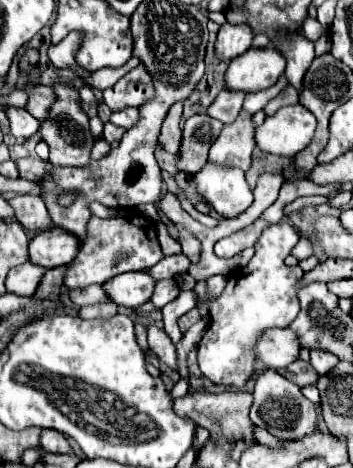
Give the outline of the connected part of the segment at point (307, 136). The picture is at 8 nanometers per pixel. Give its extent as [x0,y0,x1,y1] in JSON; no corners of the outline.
[256,104,316,156]

